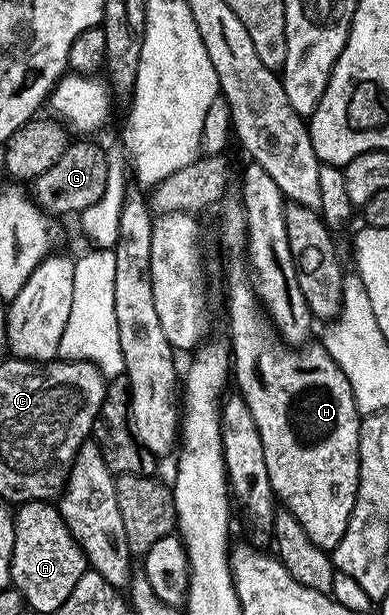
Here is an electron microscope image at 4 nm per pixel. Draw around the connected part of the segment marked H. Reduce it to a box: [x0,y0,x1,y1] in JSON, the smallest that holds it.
[221,193,362,552]

